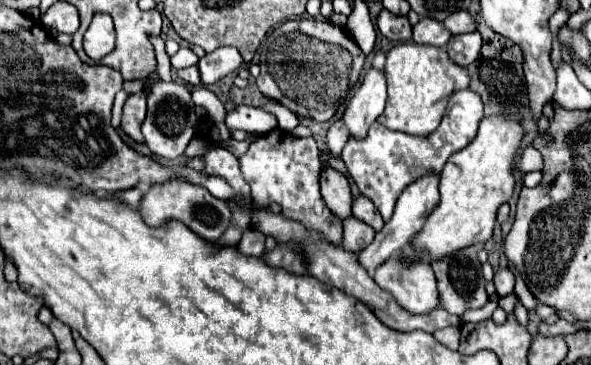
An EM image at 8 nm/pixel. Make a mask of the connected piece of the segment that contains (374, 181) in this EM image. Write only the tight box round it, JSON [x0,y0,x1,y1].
[341,89,483,221]

